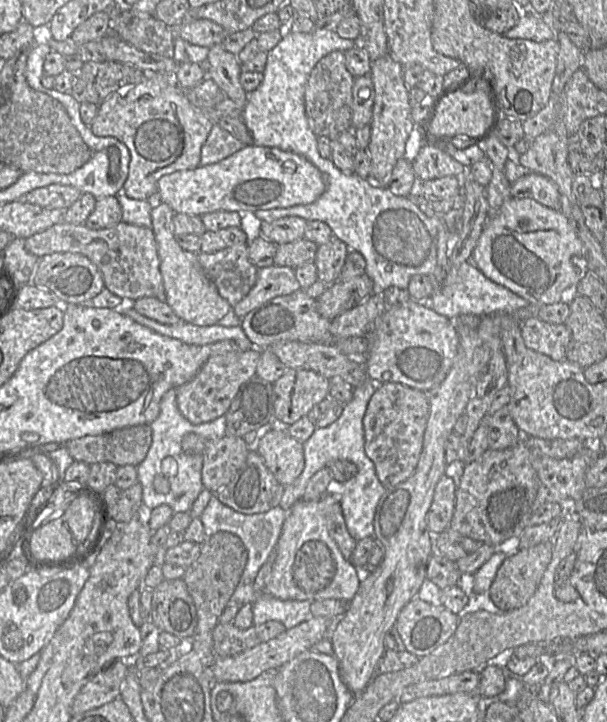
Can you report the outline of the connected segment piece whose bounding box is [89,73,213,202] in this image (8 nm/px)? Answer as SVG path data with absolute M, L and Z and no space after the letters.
M145 73L141 82L119 88L98 105L96 117L89 126L91 131L99 137L117 138L126 145L131 156L128 176L123 185L123 192L127 197L156 202L161 177L199 166L201 149L213 123L190 103L185 91L187 90L180 88L169 74Z

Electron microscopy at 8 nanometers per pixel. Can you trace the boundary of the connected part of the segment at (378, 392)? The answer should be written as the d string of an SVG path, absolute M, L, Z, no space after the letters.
M387 382L378 384L371 396L363 418L364 451L367 457L374 463L377 477L386 489L405 481L414 472L422 451L429 412L430 406L426 393L401 383Z

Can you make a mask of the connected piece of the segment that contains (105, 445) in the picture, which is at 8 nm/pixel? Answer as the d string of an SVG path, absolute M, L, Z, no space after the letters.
M140 424L101 435L84 436L65 444L74 461L88 465L111 462L117 467L138 466L152 443L149 425Z

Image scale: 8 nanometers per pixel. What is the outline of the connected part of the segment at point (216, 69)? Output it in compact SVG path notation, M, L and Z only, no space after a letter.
M222 43L209 47L208 62L210 77L224 92L226 97L235 102L239 107L245 107L247 92L240 82L241 63L238 56L228 52Z

